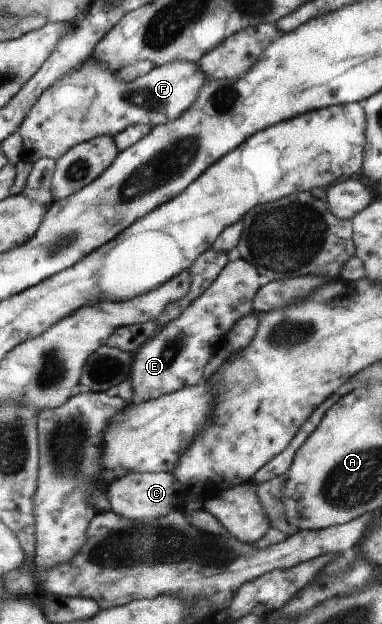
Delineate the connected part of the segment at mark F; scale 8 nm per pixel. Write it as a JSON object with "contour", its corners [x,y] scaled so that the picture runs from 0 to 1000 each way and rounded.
{"contour":[[[230,95],[199,114],[147,128],[81,168],[45,207],[60,226],[58,255],[84,261],[105,253],[149,256],[196,232],[241,221],[298,220],[343,200],[403,204],[455,194],[513,162],[539,135],[542,123],[516,101],[461,96],[327,131],[306,115]]]}

